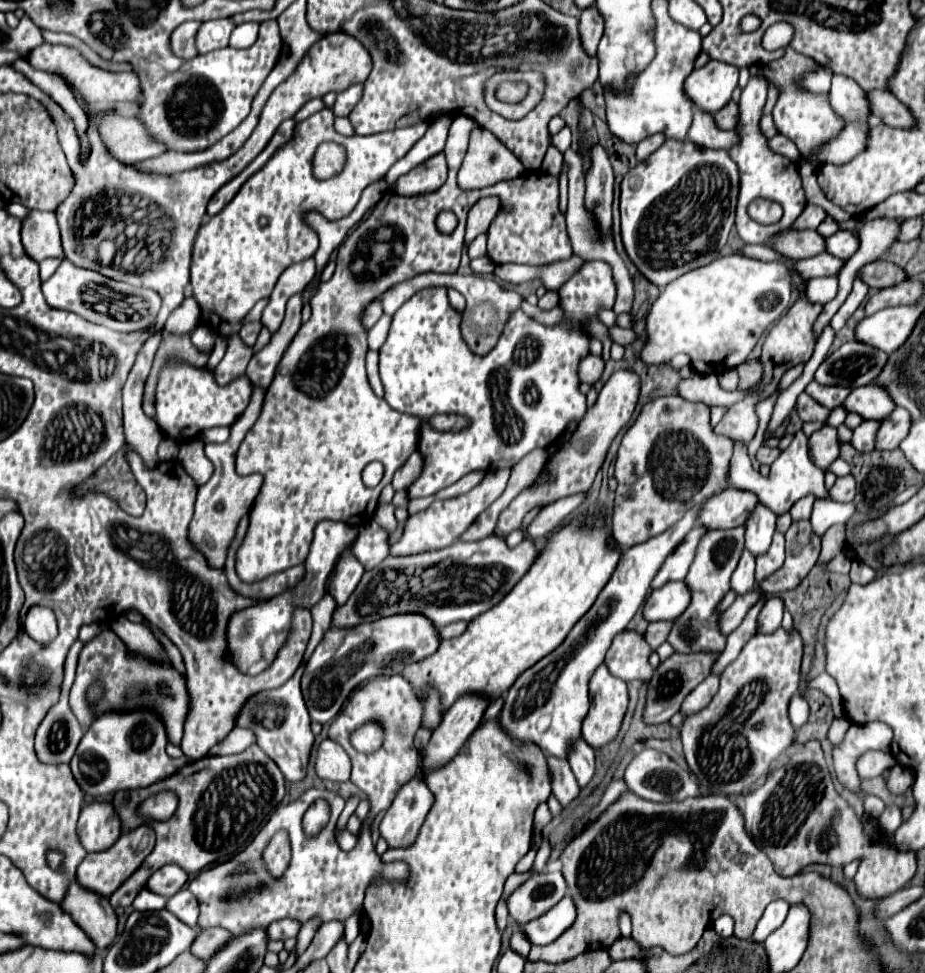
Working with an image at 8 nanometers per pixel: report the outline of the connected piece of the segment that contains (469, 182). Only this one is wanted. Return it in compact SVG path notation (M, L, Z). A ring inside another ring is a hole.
M474 127L470 133L470 147L458 171L461 189L482 189L504 179L522 175L522 163L494 133Z

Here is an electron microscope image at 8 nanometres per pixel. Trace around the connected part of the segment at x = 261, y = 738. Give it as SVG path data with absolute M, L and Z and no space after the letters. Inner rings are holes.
M300 667L280 689L264 691L248 699L244 709L238 715L236 725L254 729L258 747L276 761L280 771L286 775L288 781L302 781L306 777L308 769L308 757L314 745L314 733L310 729L310 715L306 709L306 703L300 693L300 677L304 667Z

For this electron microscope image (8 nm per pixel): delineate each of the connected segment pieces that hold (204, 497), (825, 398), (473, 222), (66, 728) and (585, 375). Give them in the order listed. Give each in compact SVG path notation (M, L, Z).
M232 439L234 443L226 441L226 443L208 443L204 447L206 457L212 461L214 465L214 473L210 477L210 481L198 489L198 499L196 499L196 511L188 529L188 541L190 545L204 555L204 559L208 561L208 567L214 569L222 569L224 561L226 561L226 549L236 533L238 521L250 511L254 499L256 499L256 491L260 487L256 487L256 481L250 481L250 487L246 487L246 477L222 477L222 463L218 461L234 461L236 459L236 445L238 441Z
M812 381L808 387L806 387L806 393L816 399L818 403L822 403L824 407L828 409L834 409L836 405L842 405L844 399L848 397L850 389L844 389L844 387L828 387L828 385L820 385L816 381Z
M484 197L470 209L465 233L466 245L469 245L478 235L488 231L488 225L494 219L498 207L500 207L500 201L496 197Z
M66 671L60 701L50 709L50 713L44 717L36 731L36 757L40 763L70 763L84 735L84 729L68 707L68 691L74 683L74 673L76 671Z
M590 353L590 357L584 357L584 361L580 361L578 365L578 377L584 383L596 383L600 379L604 371L604 361L602 357L596 357Z

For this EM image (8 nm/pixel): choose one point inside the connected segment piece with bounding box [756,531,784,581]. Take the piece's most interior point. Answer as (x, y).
(768, 562)

